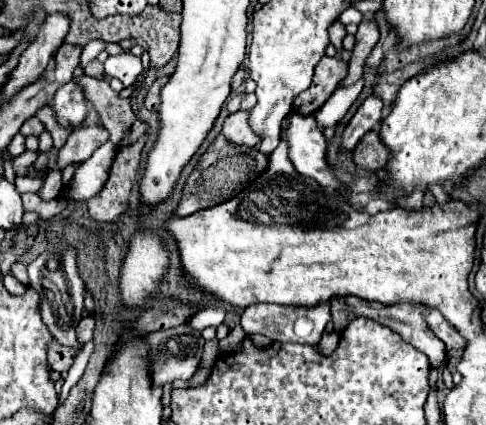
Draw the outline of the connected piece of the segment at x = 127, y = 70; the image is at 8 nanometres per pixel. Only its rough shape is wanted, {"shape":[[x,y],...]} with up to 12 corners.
{"shape":[[130,54],[108,56],[104,72],[131,86],[142,62]]}

